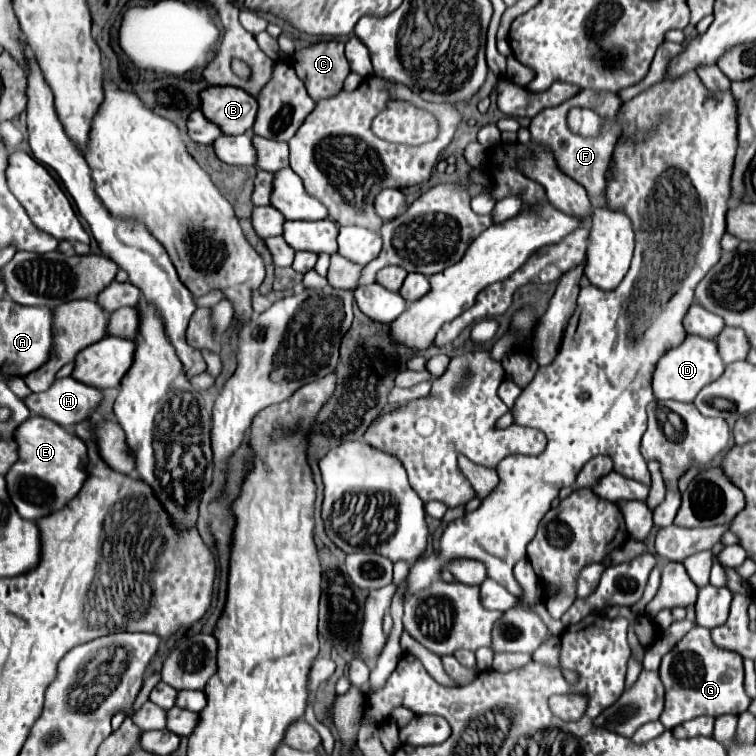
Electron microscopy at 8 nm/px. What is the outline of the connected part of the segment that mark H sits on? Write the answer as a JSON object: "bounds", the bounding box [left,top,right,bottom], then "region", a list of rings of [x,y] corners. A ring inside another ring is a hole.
{"bounds":[25,378,103,428],"region":[[[59,378],[47,392],[31,394],[25,400],[29,410],[65,428],[89,420],[101,402],[103,392],[99,388],[87,386],[75,378]]]}

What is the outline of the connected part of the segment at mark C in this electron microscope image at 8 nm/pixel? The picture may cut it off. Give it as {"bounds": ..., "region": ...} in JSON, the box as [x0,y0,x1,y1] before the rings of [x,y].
{"bounds":[291,40,351,102],"region":[[[335,40],[301,48],[293,54],[291,62],[315,102],[337,94],[343,88],[343,80],[351,72],[345,58],[345,44]]]}

